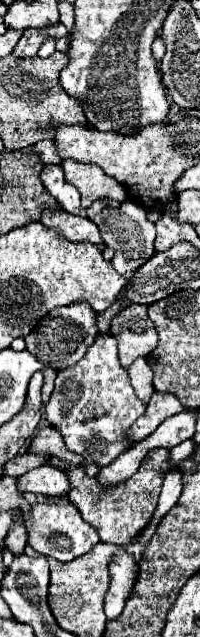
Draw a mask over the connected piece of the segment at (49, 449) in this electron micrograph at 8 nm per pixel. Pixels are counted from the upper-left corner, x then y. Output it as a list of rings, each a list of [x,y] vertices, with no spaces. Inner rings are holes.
[[[54,426],[40,428],[38,434],[30,442],[30,450],[34,454],[58,456],[60,460],[64,460],[68,464],[82,464],[84,462],[84,458],[80,454],[74,454],[74,452],[66,450],[66,444],[62,440],[62,434],[58,434],[58,430],[54,430]]]

